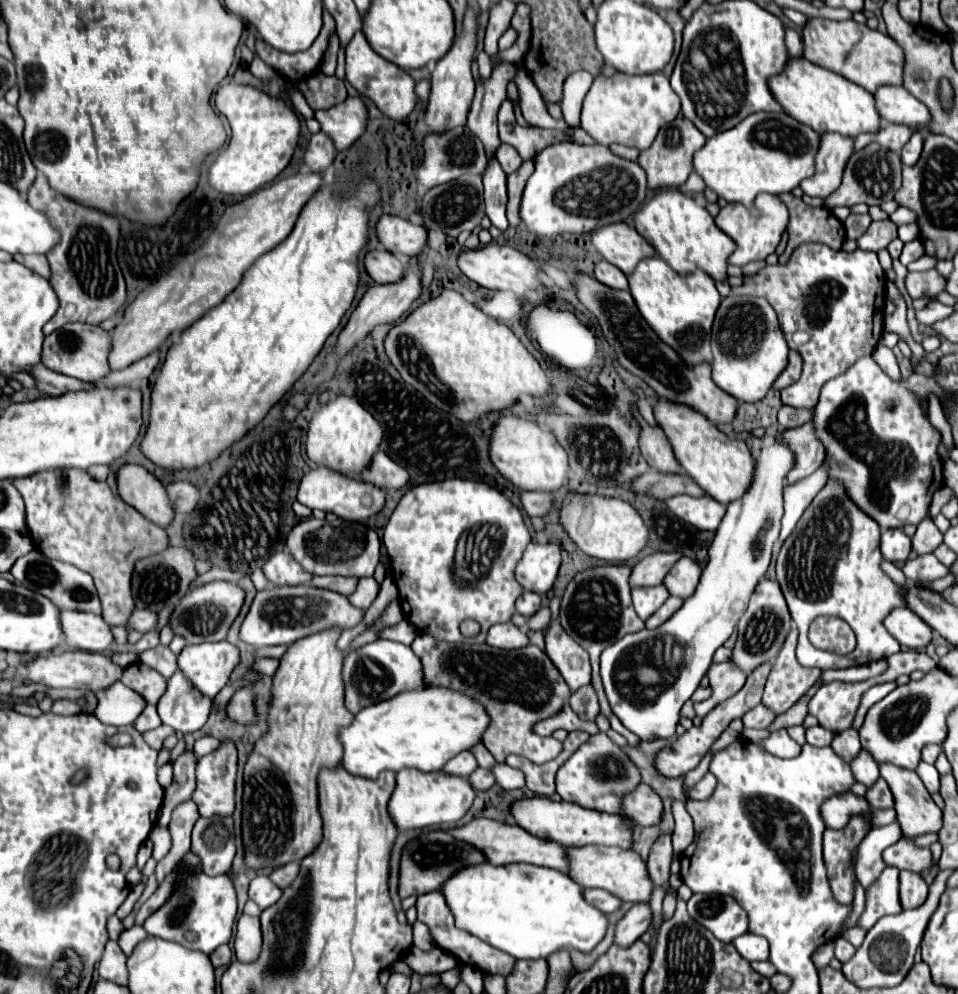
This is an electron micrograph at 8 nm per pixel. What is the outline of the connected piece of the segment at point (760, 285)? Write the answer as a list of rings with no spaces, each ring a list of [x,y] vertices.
[[[810,242],[802,244],[790,256],[786,266],[766,266],[756,276],[744,276],[744,284],[740,288],[732,288],[732,294],[746,294],[766,298],[778,314],[780,328],[790,350],[796,350],[802,360],[802,376],[798,382],[782,390],[782,402],[794,408],[814,408],[818,404],[818,396],[822,386],[834,376],[842,376],[846,368],[850,368],[856,360],[864,356],[872,356],[884,326],[884,300],[886,300],[886,274],[878,262],[876,252],[864,252],[856,248],[854,252],[832,250],[826,244]]]

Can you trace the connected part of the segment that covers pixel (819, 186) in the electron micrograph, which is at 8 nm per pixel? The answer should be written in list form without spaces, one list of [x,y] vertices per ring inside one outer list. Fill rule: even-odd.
[[[822,134],[820,148],[814,158],[816,172],[800,184],[804,194],[826,198],[840,186],[844,164],[852,156],[852,144],[852,138],[844,138],[838,134]]]

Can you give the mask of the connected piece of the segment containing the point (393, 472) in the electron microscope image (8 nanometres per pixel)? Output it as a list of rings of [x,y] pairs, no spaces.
[[[378,450],[372,458],[372,462],[368,464],[368,468],[360,474],[360,478],[364,482],[376,484],[378,488],[402,488],[408,482],[408,474],[402,466],[398,466],[396,462],[392,462],[382,450]]]

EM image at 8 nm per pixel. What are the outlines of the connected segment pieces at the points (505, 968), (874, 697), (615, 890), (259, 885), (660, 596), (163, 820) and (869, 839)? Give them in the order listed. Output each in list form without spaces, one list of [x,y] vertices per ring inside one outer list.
[[[430,892],[430,894],[418,896],[416,910],[418,910],[418,920],[424,922],[430,928],[436,946],[446,950],[446,952],[450,952],[450,954],[454,954],[462,964],[476,966],[476,968],[480,968],[486,974],[502,974],[502,976],[508,976],[514,970],[514,964],[516,964],[514,956],[510,956],[506,952],[500,952],[500,950],[492,948],[490,944],[478,940],[476,936],[470,936],[468,932],[462,932],[460,928],[456,928],[454,914],[450,912],[450,906],[446,904],[442,892]]]
[[[886,682],[886,684],[876,684],[876,686],[872,686],[872,688],[868,688],[864,694],[862,694],[862,700],[860,700],[860,706],[858,706],[858,712],[856,712],[856,716],[854,716],[854,724],[852,724],[852,728],[854,730],[858,730],[860,726],[862,726],[862,722],[864,722],[864,716],[866,716],[866,712],[876,704],[876,702],[880,702],[888,692],[892,692],[896,688],[896,684],[894,682]]]
[[[586,846],[586,848],[568,848],[570,858],[570,878],[574,878],[582,888],[604,888],[624,902],[632,904],[650,904],[654,884],[648,876],[646,862],[634,850],[608,848],[608,846]]]
[[[256,876],[252,882],[250,882],[250,890],[248,890],[250,898],[264,910],[268,906],[272,906],[280,896],[282,896],[282,890],[270,882],[268,876]]]
[[[664,584],[660,586],[652,586],[652,588],[632,588],[632,602],[634,602],[634,610],[636,614],[647,620],[668,598],[668,590],[664,588]]]
[[[184,752],[176,758],[176,762],[174,762],[174,780],[172,780],[170,788],[166,788],[162,808],[158,810],[158,824],[160,826],[168,826],[174,808],[192,798],[194,788],[196,788],[194,768],[196,768],[196,760],[194,760],[192,752]]]
[[[896,822],[888,826],[872,826],[870,832],[858,846],[858,860],[856,860],[856,876],[864,888],[868,888],[886,864],[882,862],[882,850],[892,846],[902,838],[900,826]]]

